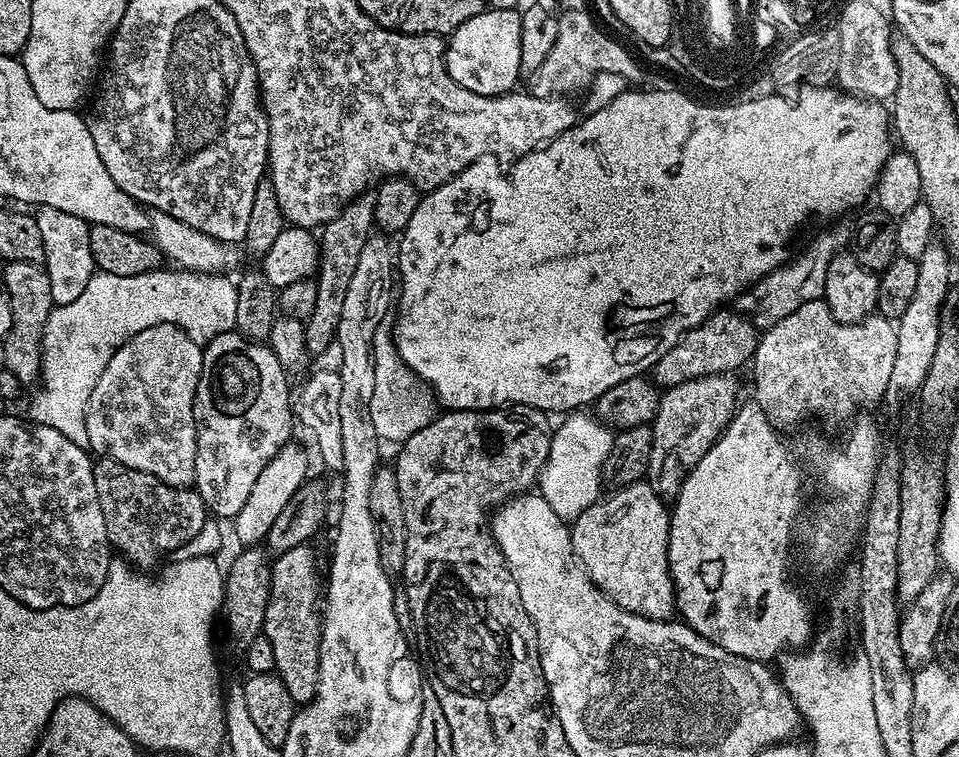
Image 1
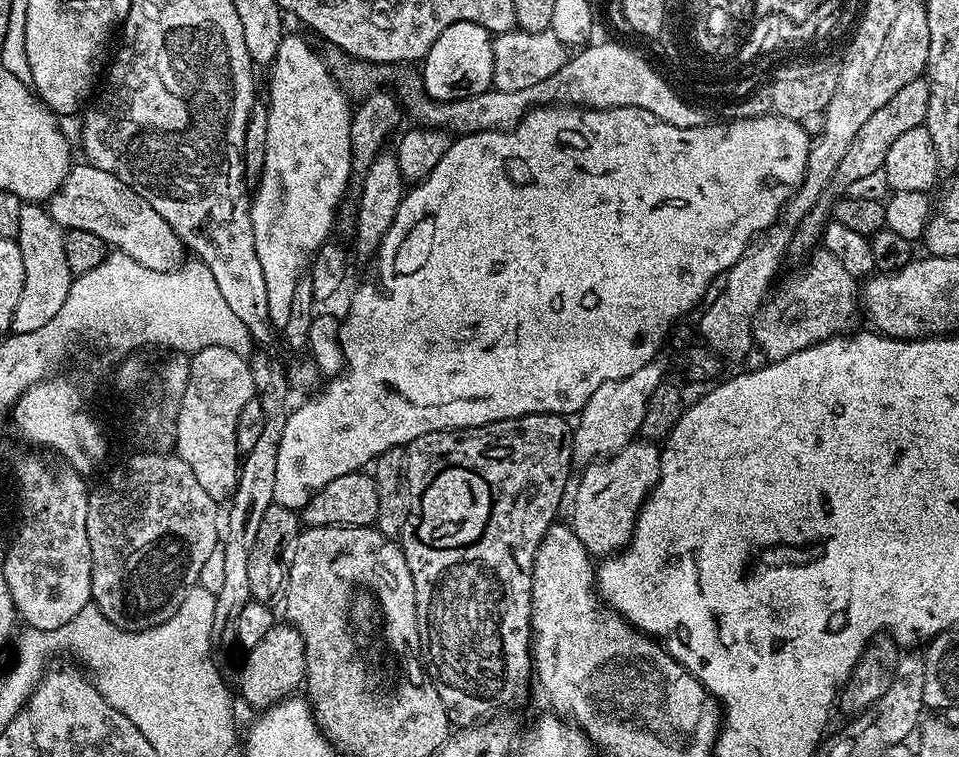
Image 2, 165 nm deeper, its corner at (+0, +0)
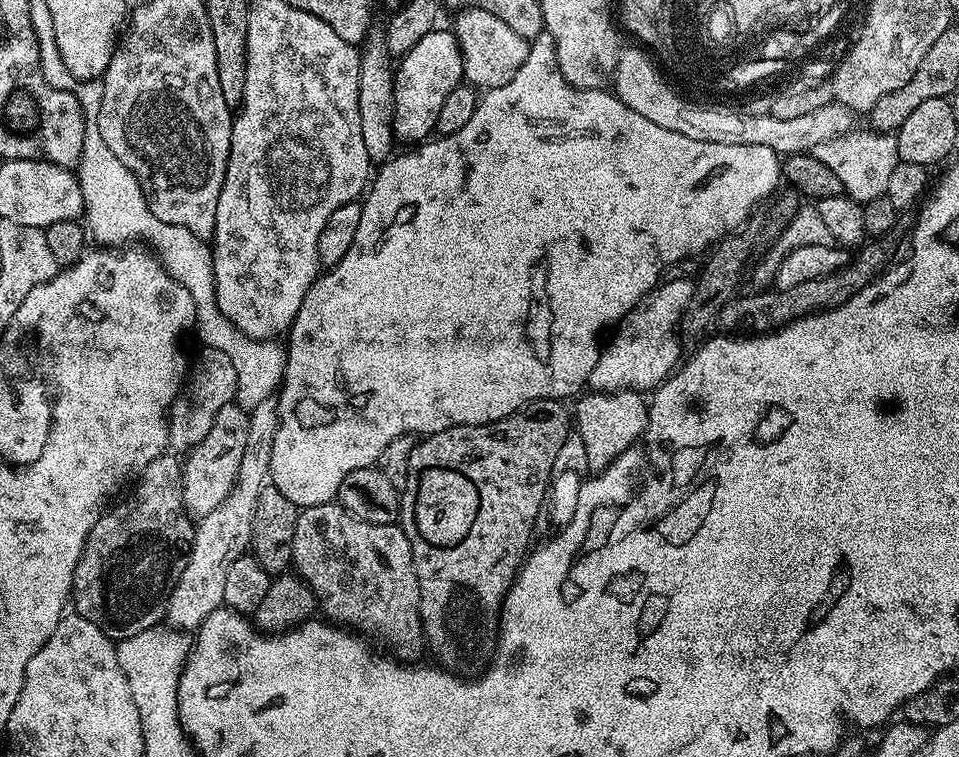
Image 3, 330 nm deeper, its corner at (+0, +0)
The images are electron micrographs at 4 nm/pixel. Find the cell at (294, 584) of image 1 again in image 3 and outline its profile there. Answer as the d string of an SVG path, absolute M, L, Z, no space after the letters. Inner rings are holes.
M338 502L305 508L297 515L294 526L291 567L308 583L310 590L316 595L319 611L331 623L385 640L393 648L391 651L400 658L416 658L412 656L425 651L426 641L424 627L420 621L420 591L414 554L399 523L366 522L362 518L351 516Z

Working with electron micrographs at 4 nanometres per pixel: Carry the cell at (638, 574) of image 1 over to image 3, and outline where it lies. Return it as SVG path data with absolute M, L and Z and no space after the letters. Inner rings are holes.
M592 390L587 394L589 396L581 395L575 401L574 428L586 445L589 469L603 470L611 460L643 437L648 426L649 401L635 390Z

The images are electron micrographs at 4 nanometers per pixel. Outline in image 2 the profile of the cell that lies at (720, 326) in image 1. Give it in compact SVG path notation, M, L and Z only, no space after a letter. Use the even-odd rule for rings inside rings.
M921 78L906 82L906 86L902 86L902 90L898 90L898 94L894 94L894 98L886 102L886 106L881 106L876 113L870 114L870 119L860 127L858 134L854 134L854 142L850 142L842 162L838 162L838 170L834 170L834 178L829 182L828 188L818 198L818 202L810 206L806 218L802 218L802 222L794 230L788 247L788 256L791 259L803 261L821 243L824 227L830 223L834 201L845 195L848 187L858 182L858 178L866 178L866 174L874 174L883 169L890 145L901 134L906 134L906 130L914 130L923 125L929 100L930 86L927 79Z

